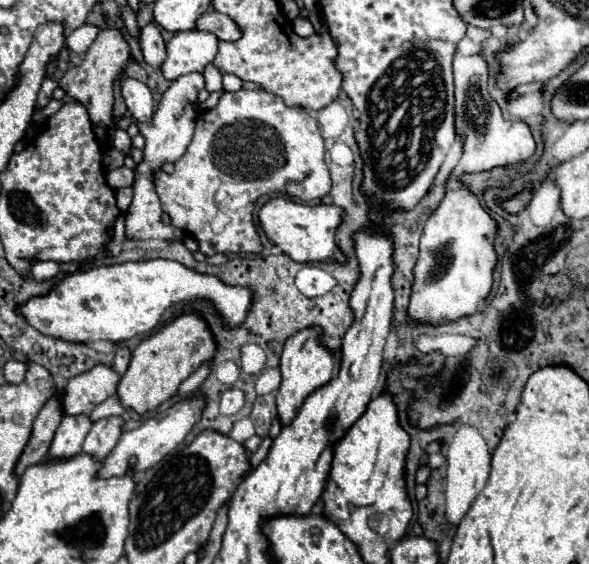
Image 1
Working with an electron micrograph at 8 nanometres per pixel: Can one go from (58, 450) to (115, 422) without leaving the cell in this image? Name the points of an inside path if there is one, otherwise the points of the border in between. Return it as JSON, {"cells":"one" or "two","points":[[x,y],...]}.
{"cells":"two","points":[[83,452],[82,447],[86,435],[88,435],[88,433],[90,432],[90,429],[92,428],[93,424]]}

